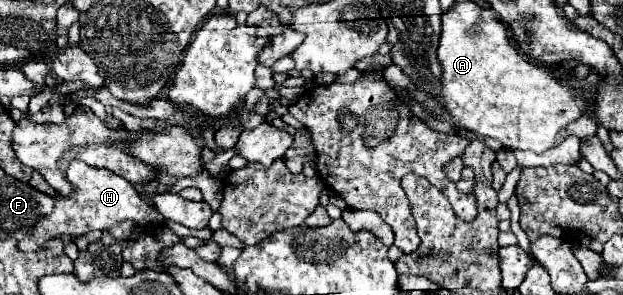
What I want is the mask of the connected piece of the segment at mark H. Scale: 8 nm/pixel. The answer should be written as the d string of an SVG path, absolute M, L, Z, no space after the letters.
M70 161L66 179L74 185L74 191L68 197L56 197L54 209L48 215L48 221L58 227L60 233L68 233L72 237L86 235L90 231L102 231L110 229L112 225L132 219L140 225L160 225L164 219L162 215L148 205L146 201L140 199L138 191L120 175L108 171L108 169L98 169L90 167L82 161Z

